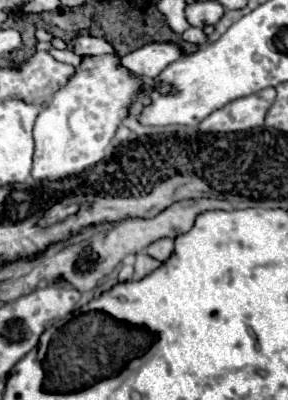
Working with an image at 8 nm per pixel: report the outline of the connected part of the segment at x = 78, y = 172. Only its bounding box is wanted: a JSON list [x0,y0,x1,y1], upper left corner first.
[31,56,151,182]

